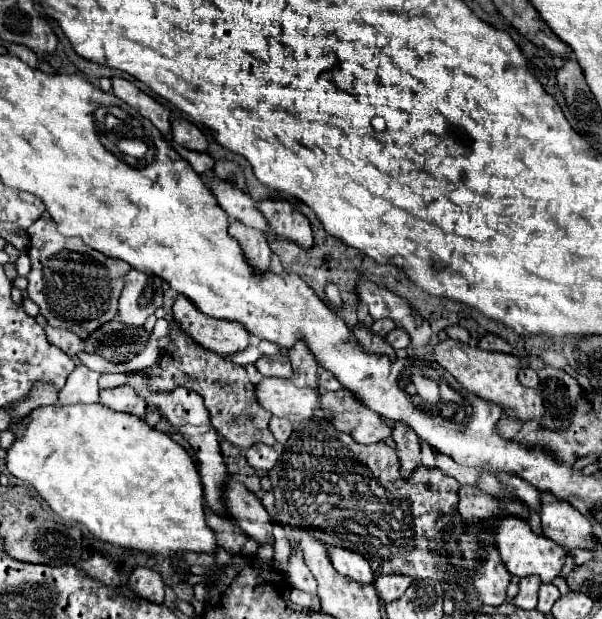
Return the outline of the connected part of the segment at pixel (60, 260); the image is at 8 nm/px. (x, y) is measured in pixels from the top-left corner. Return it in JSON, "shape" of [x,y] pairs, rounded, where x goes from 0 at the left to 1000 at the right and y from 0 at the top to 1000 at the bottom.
{"shape":[[[66,351],[47,373],[50,399],[53,399],[53,435],[47,441],[47,480],[66,496],[66,509],[76,512],[80,525],[113,532],[126,538],[133,548],[146,548],[163,528],[186,519],[196,502],[196,480],[206,464],[206,444],[213,441],[216,428],[206,428],[206,422],[179,418],[169,409],[159,409],[159,402],[140,396],[140,389],[126,383],[106,383],[93,373],[93,363],[86,354]]]}

